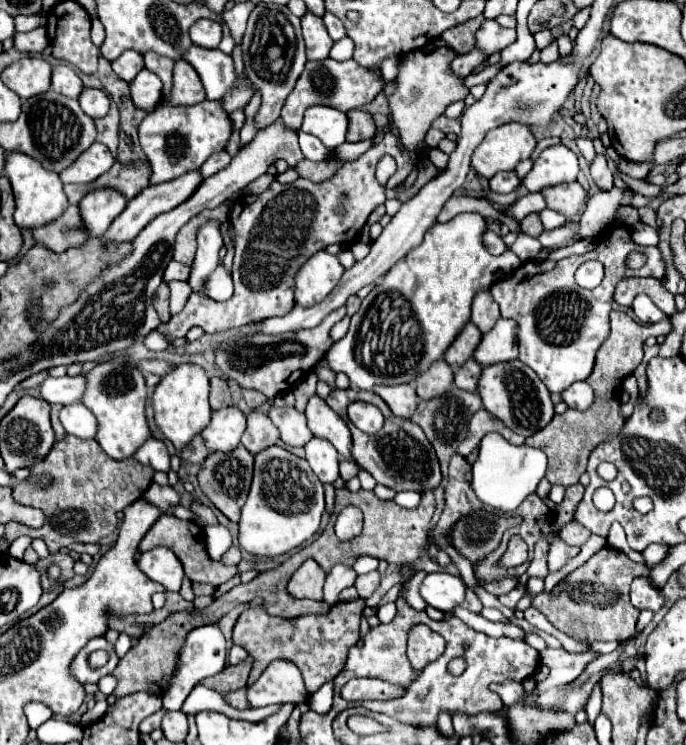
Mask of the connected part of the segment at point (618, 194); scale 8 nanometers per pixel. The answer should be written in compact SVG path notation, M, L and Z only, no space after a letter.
M614 187L608 193L596 193L590 197L586 211L582 213L580 219L580 227L576 231L576 237L572 241L568 241L566 245L555 246L552 248L543 247L539 252L536 260L543 262L547 259L550 252L559 248L571 246L576 241L582 241L586 237L598 237L604 229L608 229L612 225L612 213L616 213L620 199L622 199L624 191Z

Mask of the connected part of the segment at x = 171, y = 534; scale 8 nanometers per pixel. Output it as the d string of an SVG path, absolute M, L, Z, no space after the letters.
M160 515L160 519L152 525L152 529L144 535L144 539L140 541L138 551L150 551L154 547L168 547L170 551L174 551L174 555L178 557L178 561L184 567L184 573L190 581L198 581L198 583L210 583L214 587L230 581L234 575L238 575L238 567L234 565L224 565L218 561L212 561L206 553L206 545L204 545L204 531L202 527L198 527L192 521L182 521L174 515Z

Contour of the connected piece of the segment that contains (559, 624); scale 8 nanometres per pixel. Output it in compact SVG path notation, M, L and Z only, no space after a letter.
M612 547L600 549L596 555L588 559L582 567L570 573L562 583L564 589L560 595L540 593L534 595L532 607L536 607L556 629L566 633L576 641L630 641L636 633L636 621L640 611L630 603L630 583L638 575L648 575L650 569L646 565L634 563L626 553L616 551Z

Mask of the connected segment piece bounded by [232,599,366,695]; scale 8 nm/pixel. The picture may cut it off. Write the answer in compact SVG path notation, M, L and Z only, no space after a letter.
M356 599L350 603L336 603L328 615L304 615L296 619L272 617L264 611L264 607L246 609L234 625L232 641L234 645L244 647L254 659L248 683L254 683L272 661L284 659L302 671L306 691L310 695L316 693L344 669L348 649L360 639L360 619L364 607L364 599Z

